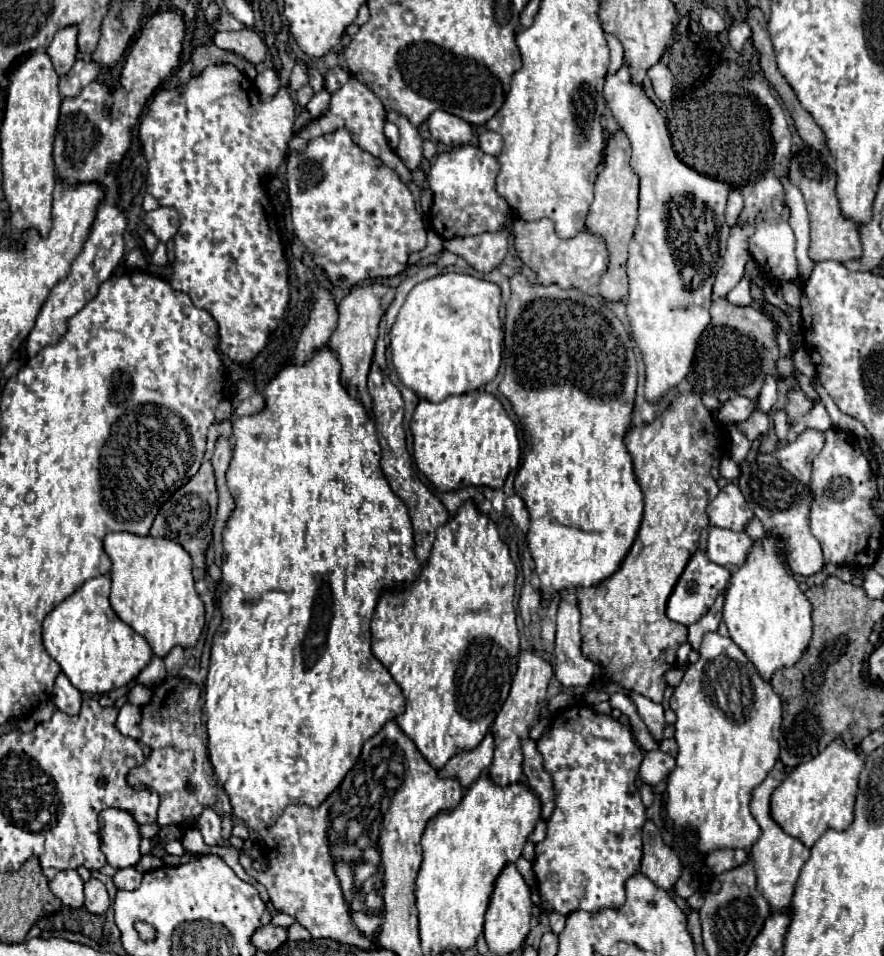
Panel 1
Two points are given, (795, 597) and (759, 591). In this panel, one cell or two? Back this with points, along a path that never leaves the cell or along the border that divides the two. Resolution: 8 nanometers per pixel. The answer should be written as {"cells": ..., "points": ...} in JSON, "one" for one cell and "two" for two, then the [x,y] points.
{"cells":"one","points":[[789,598]]}

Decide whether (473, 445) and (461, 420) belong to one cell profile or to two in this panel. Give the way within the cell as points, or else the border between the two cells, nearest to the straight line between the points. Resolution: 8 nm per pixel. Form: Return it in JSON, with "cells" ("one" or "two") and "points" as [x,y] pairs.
{"cells":"one","points":[[467,436]]}

